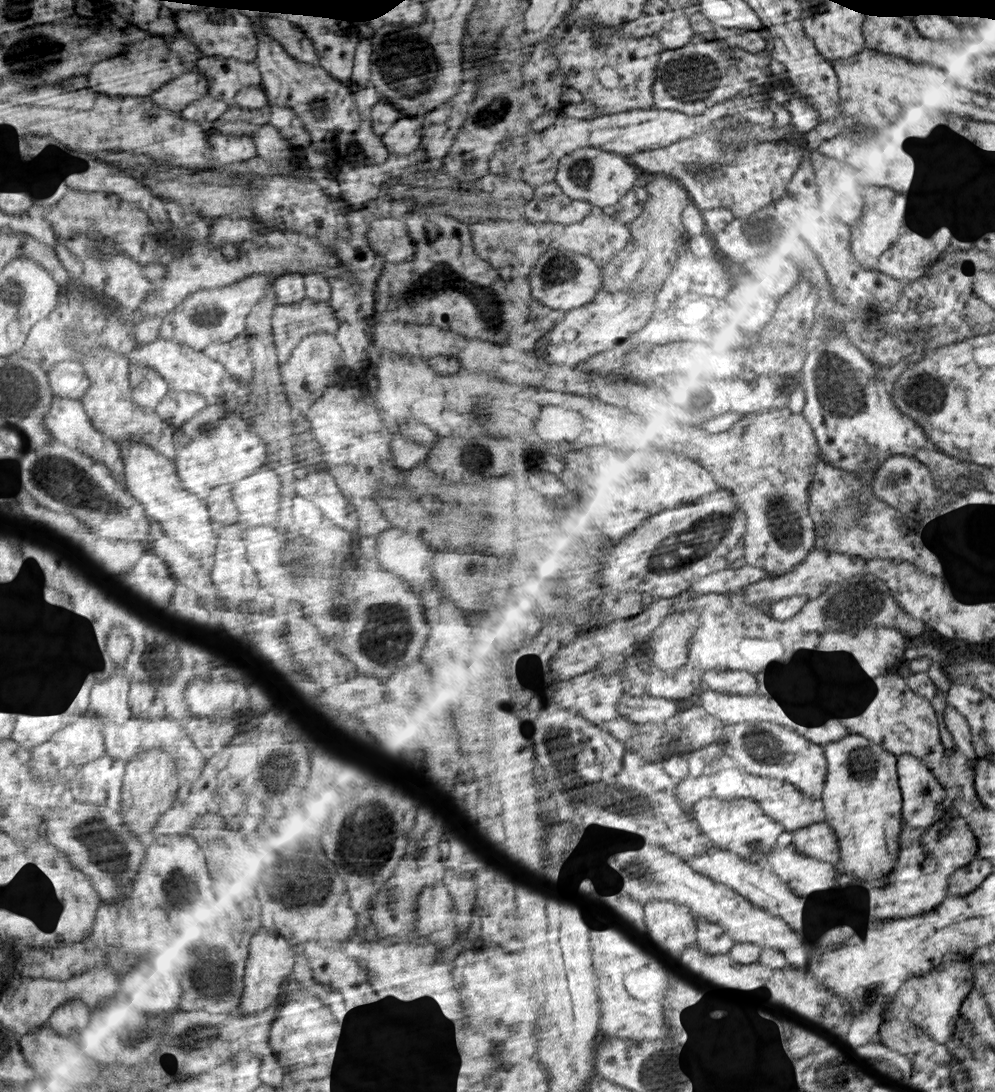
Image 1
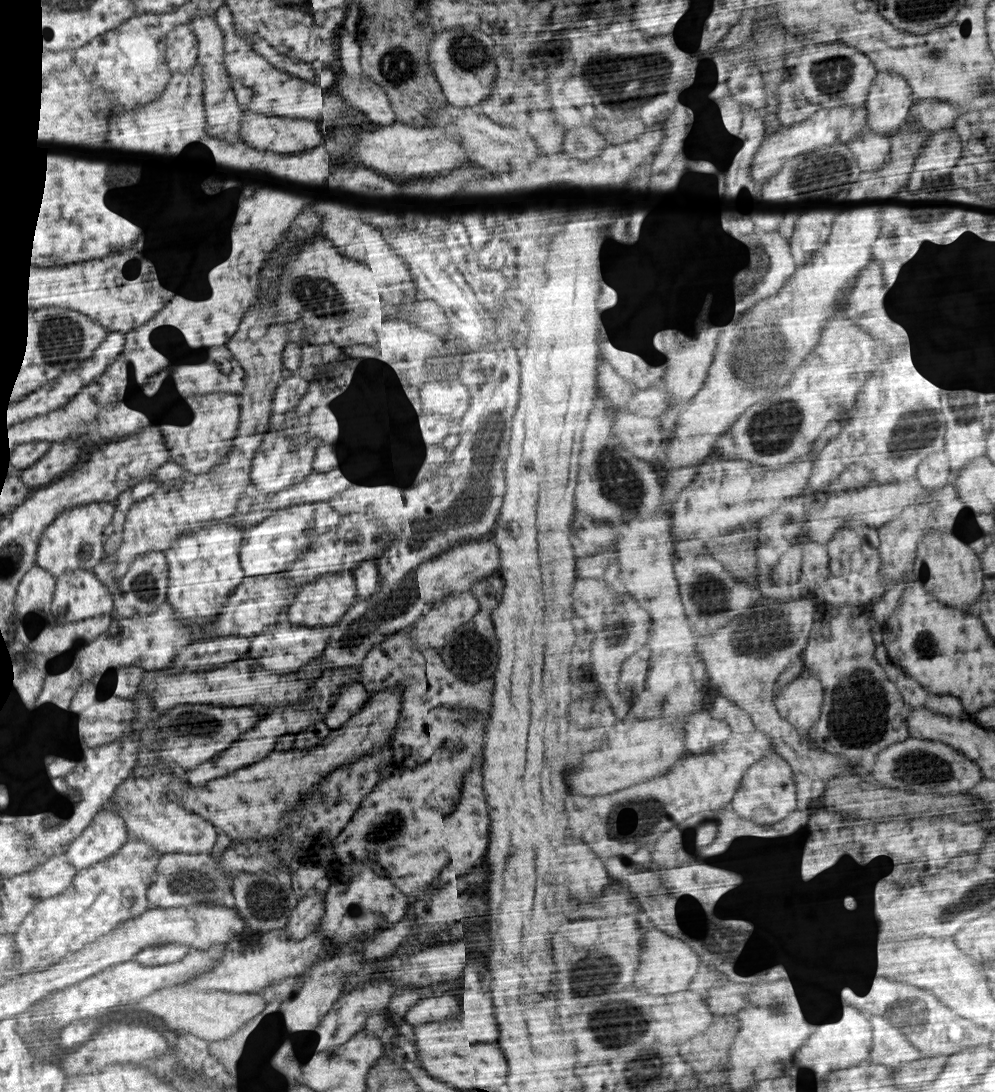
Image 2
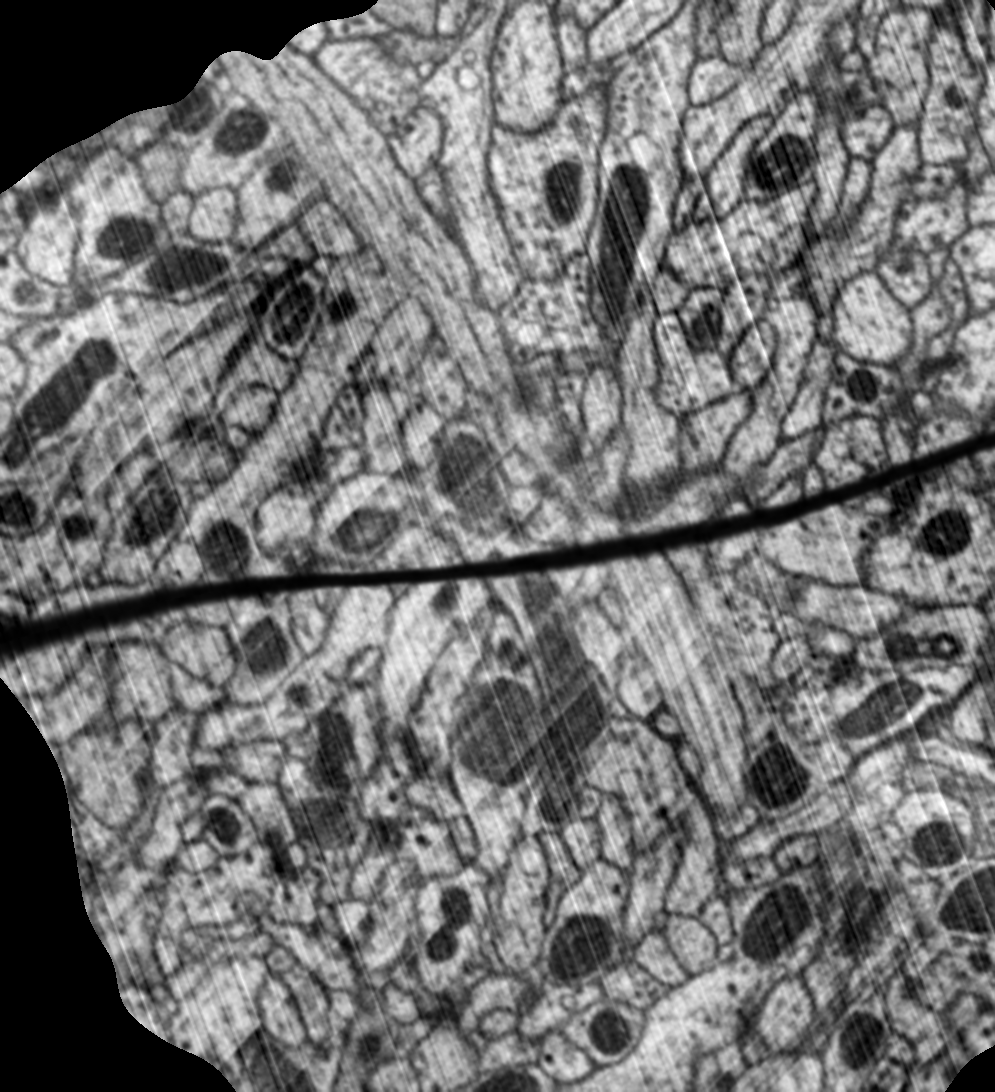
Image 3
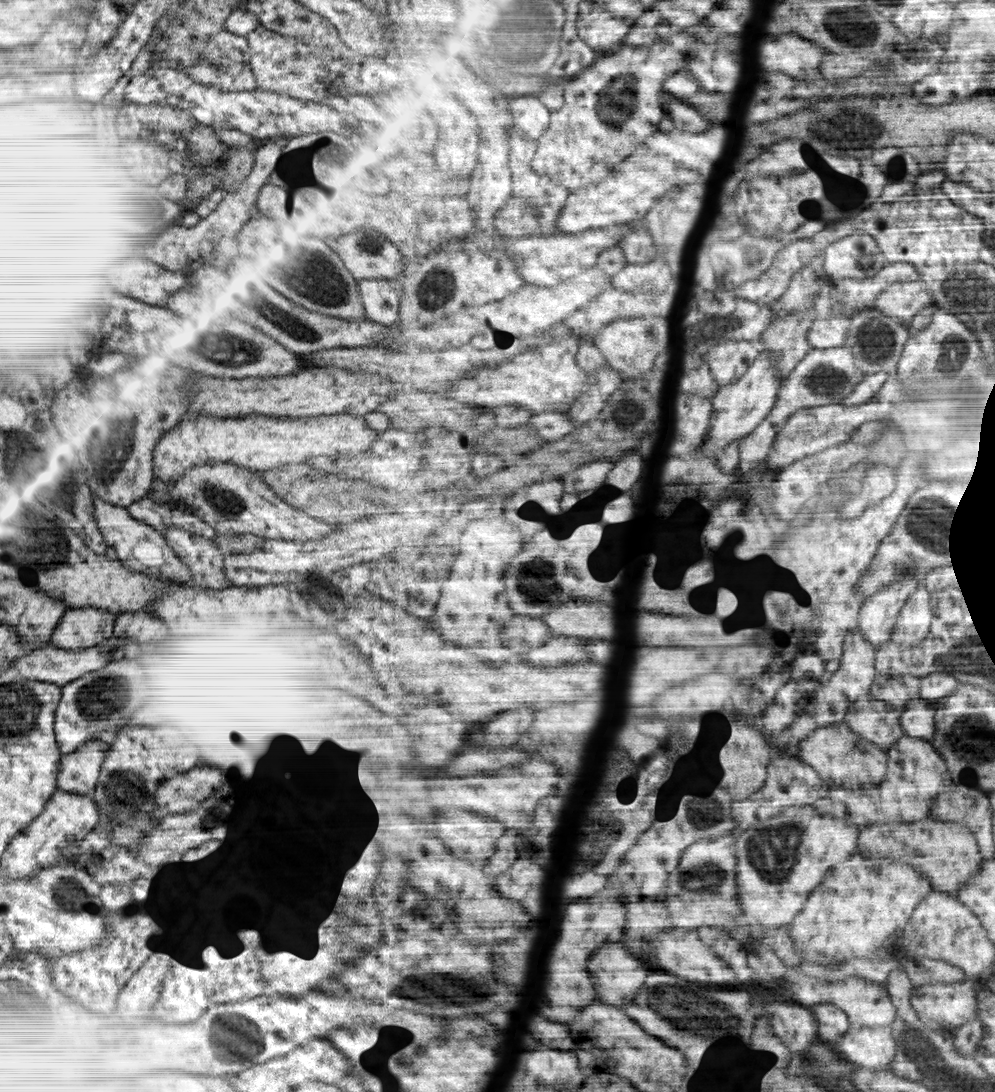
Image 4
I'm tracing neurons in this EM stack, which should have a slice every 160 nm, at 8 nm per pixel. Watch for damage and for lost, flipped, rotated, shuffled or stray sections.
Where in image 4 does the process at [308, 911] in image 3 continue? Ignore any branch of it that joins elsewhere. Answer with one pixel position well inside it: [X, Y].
[915, 624]

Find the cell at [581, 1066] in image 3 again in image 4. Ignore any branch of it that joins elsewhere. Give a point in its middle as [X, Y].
[730, 361]

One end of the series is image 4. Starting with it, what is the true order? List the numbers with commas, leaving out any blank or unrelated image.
4, 1, 2, 3

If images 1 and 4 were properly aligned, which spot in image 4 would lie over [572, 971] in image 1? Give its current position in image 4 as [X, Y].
[342, 947]

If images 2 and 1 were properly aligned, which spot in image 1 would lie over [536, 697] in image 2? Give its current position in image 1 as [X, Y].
[543, 928]

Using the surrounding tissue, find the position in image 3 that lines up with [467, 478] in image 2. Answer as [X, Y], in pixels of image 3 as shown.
[673, 503]

